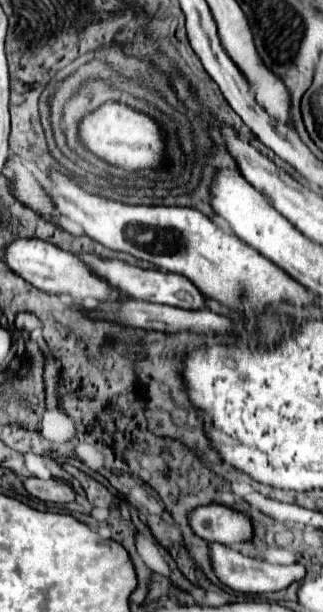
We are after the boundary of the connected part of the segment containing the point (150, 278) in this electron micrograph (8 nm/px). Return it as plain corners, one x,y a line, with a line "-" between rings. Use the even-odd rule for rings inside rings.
79,255
79,257
93,269
95,275
107,279
113,287
121,289
131,299
143,299
143,301
181,307
181,309
203,309
205,307
205,295
185,275
167,273
167,271
159,271
159,269
145,271
145,269
139,269
139,267
127,265
123,261
103,261
103,259
95,257
95,255

